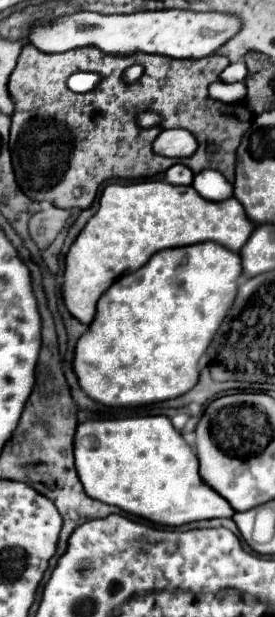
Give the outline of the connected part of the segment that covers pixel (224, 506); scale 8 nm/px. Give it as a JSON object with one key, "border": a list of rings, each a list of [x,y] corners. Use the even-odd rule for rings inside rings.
{"border":[[[166,415],[84,421],[78,425],[74,435],[74,457],[76,457],[78,477],[88,497],[120,507],[122,511],[142,517],[150,523],[178,527],[192,521],[234,515],[230,503],[224,497],[216,495],[216,491],[210,491],[208,485],[204,485],[204,481],[198,475],[196,453],[188,447],[182,435],[172,427]]]}

